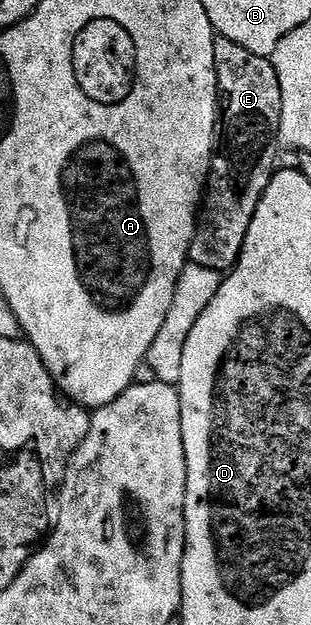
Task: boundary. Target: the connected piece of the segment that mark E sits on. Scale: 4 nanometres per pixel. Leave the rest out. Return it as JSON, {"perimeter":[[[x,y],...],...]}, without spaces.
{"perimeter":[[[217,35],[214,42],[214,66],[220,91],[214,155],[188,259],[198,266],[206,266],[206,270],[224,274],[238,262],[246,242],[246,230],[254,222],[254,210],[258,210],[258,202],[278,168],[276,148],[280,139],[282,86],[278,86],[278,74],[269,57],[253,54],[246,46],[238,46],[238,42],[230,42],[225,36]]]}

